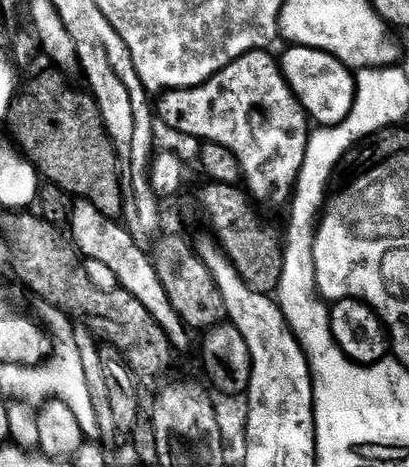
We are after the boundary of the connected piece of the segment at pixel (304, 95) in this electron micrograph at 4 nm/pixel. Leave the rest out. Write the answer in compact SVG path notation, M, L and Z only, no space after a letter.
M291 46L281 56L283 77L298 98L308 117L316 125L330 126L345 122L346 116L353 109L355 77L352 69L347 68L337 58L316 48Z

